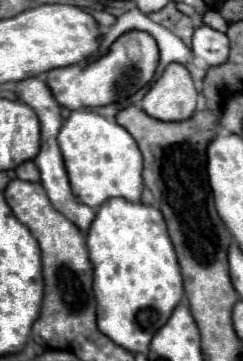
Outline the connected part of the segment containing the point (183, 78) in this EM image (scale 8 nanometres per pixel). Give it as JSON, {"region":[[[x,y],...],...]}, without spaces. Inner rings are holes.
{"region":[[[170,64],[142,100],[142,110],[164,122],[188,120],[198,102],[198,90],[184,66]]]}

